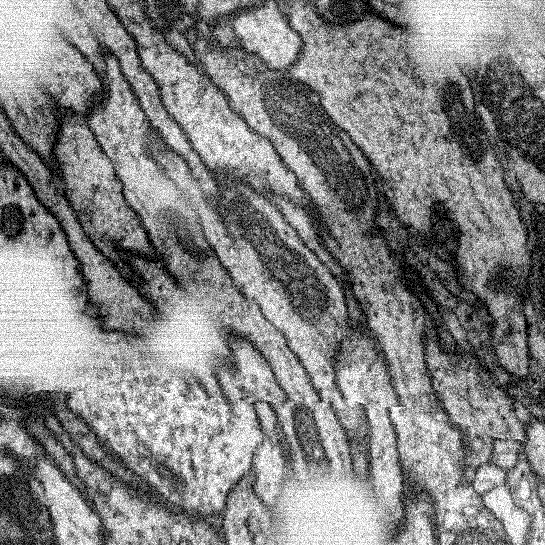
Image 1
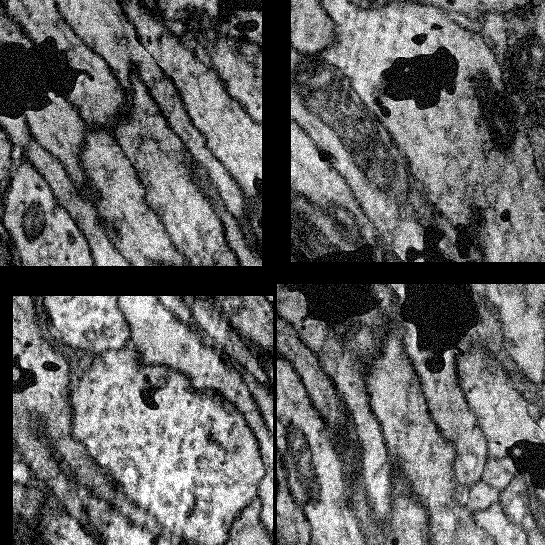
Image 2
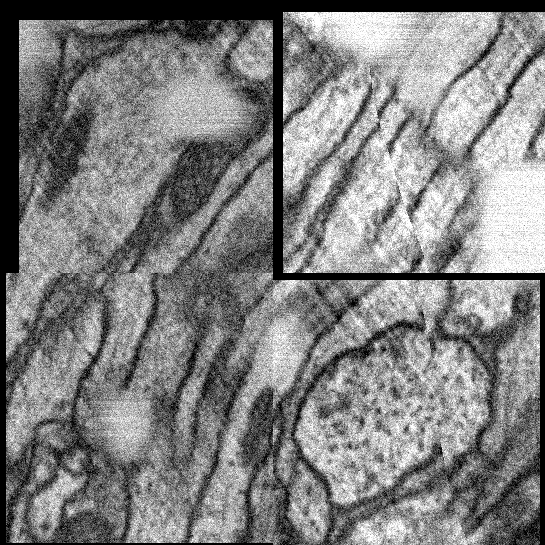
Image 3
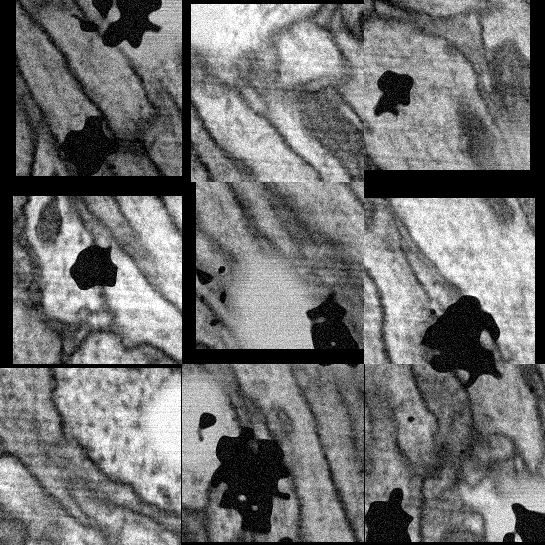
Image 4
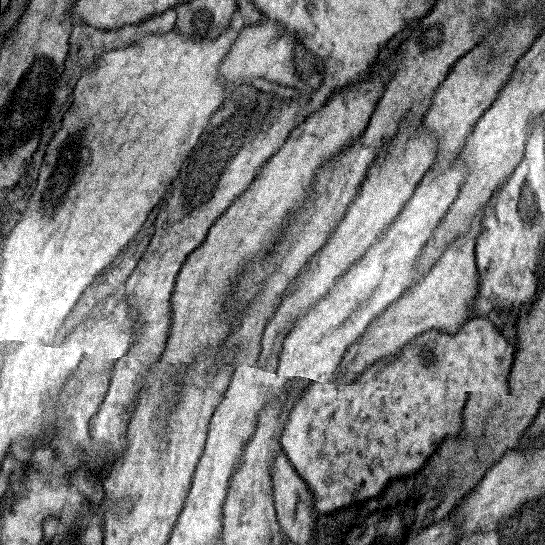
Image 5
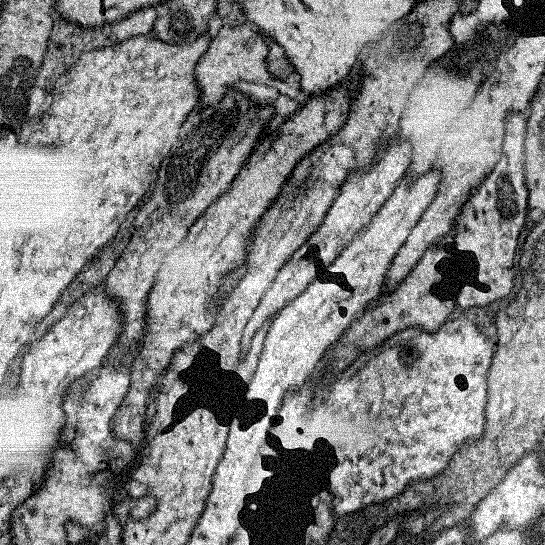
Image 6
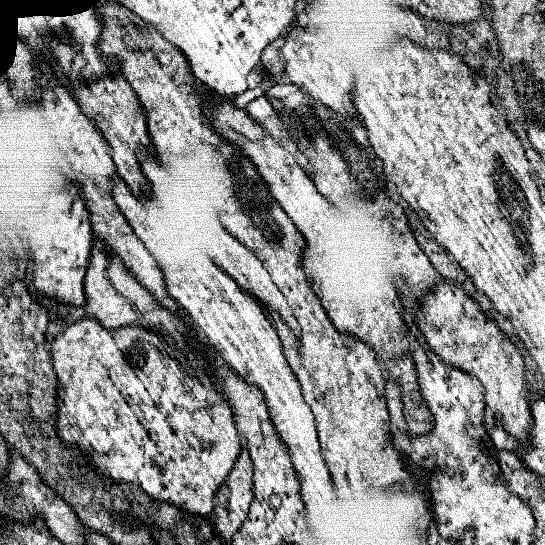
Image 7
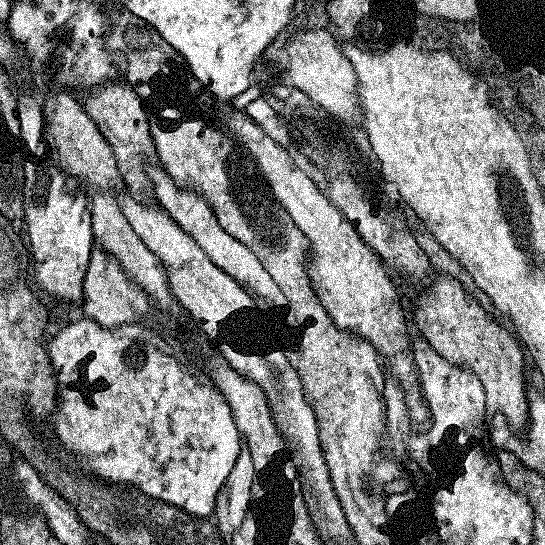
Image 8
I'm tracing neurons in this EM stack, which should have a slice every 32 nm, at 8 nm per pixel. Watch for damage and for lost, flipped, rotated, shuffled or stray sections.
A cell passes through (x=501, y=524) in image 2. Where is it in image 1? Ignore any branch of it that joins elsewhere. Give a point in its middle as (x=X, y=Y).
(x=517, y=522)

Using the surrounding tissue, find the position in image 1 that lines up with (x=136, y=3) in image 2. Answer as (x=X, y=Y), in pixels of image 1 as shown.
(x=136, y=17)

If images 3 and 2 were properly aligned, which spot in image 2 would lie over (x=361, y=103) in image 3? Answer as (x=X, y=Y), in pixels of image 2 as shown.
(x=188, y=108)

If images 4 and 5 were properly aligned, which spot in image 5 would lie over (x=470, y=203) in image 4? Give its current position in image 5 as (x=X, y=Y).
(x=85, y=188)

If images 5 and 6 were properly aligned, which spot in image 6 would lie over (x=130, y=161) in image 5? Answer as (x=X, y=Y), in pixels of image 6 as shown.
(x=109, y=160)

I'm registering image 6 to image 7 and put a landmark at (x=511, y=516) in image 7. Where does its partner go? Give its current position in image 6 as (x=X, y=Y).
(x=33, y=516)

